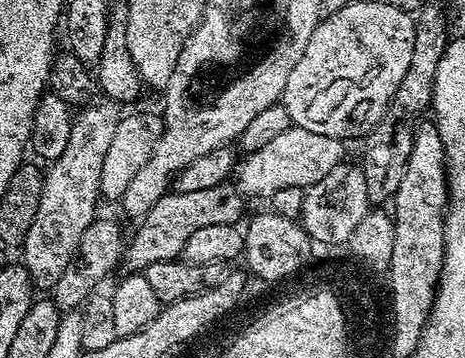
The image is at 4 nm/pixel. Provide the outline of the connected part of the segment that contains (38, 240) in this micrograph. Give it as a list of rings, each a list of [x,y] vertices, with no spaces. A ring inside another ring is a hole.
[[[98,97],[87,102],[73,116],[68,145],[58,159],[49,164],[42,181],[40,205],[36,209],[36,221],[28,229],[28,237],[20,244],[21,266],[30,274],[35,288],[49,288],[68,269],[78,254],[78,246],[99,214],[98,201],[101,189],[101,170],[105,154],[111,147],[112,137],[120,118],[117,102],[107,97]],[[50,168],[50,171],[49,171]],[[98,211],[98,212],[97,212]]]

